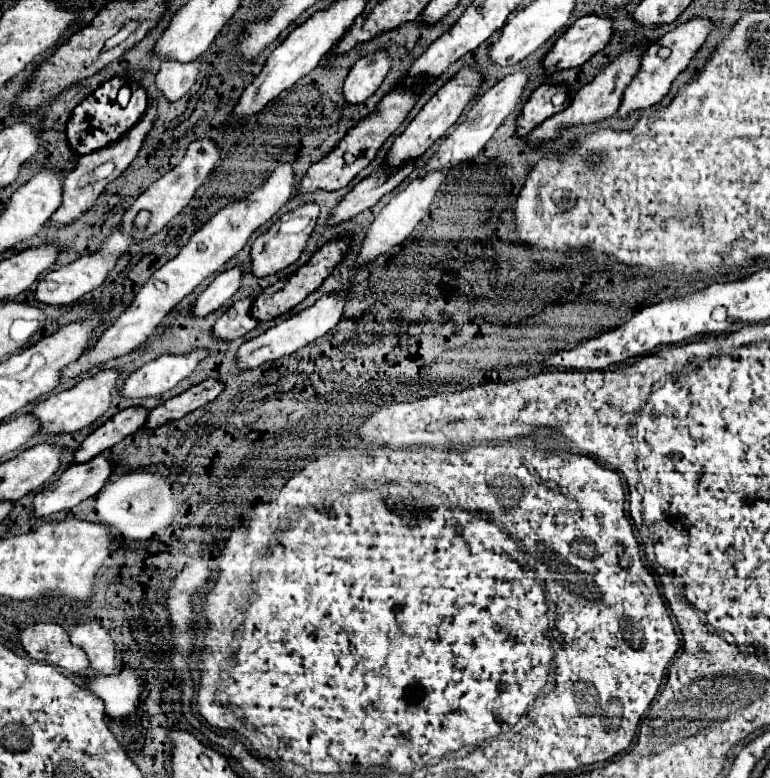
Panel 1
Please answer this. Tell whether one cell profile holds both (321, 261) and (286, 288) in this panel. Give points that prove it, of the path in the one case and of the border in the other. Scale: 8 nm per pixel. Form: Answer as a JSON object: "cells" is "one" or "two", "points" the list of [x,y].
{"cells":"one","points":[[310,271]]}

